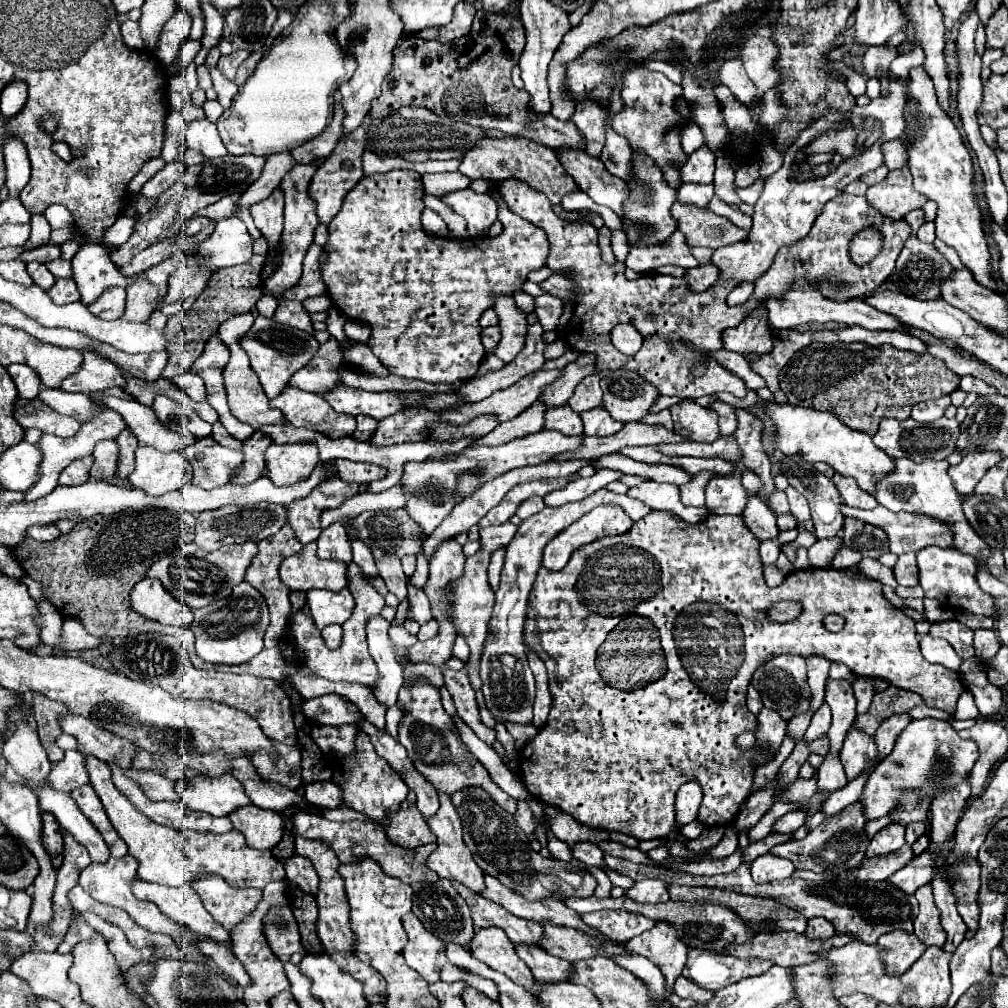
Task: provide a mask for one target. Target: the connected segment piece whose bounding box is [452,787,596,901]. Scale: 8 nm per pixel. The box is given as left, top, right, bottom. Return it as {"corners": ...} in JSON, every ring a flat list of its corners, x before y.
{"corners":[[464,787,452,795,452,803,462,817,462,827,464,827,464,841,474,853,474,861,478,863,480,869,486,873,494,875,500,883,514,887,516,893,528,897,528,899,544,899,544,897,554,897,554,899,566,899,566,897,590,897,594,895,596,889,596,879,586,873,586,871,572,871,570,865,566,865,566,873,578,873,582,875,582,885,572,887,568,881,560,877,560,871,564,867,562,861,558,859,548,859,542,857,538,851,530,847,528,835,518,827,514,815,504,811,498,803,492,801,492,795,484,791,482,787]]}

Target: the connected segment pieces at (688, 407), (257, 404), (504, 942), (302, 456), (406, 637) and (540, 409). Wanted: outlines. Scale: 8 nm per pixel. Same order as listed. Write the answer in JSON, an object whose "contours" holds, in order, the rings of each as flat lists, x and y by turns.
{"contours":[[[684,399,670,407,674,431,700,443,712,443,720,437,718,417,710,407,702,407,692,399]],[[238,343,230,345,230,361,222,375,228,393,228,405,236,419,250,423,254,429,284,421,280,411,270,409,268,397,264,395,256,373,250,369,248,355,244,355,244,349,238,347]],[[498,927,478,929,474,939,470,941,470,953,478,961,486,963,494,971,504,973,506,977,510,977,526,989,530,989,530,985,534,983,528,965,516,955,512,941]],[[294,443,292,447,274,447,270,445,264,453,264,477,274,485,292,485,308,479,318,461,316,447,308,443]],[[392,625,390,627,390,639,392,639,392,643,398,647,398,651,400,651,400,661,402,663,406,663,408,659,406,659,406,655,404,655,404,647,410,647,412,643,416,643,418,639,416,639,416,635,410,635,408,631,406,631,406,627,404,625]],[[536,399,536,403,532,403,520,415,516,415,510,421,504,421,492,433,488,433,484,439,478,439,476,443,472,443,468,449,480,447,480,445,496,447,496,445,504,445,508,441,532,435,532,433,536,433,536,431,540,431,544,427,544,411,546,411,546,403]]]}

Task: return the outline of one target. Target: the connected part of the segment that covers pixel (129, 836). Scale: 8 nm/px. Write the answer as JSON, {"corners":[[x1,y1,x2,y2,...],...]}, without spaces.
{"corners":[[84,763,90,775,90,785,100,797,104,811,114,825,116,833,128,845,128,855,138,861,138,877,152,883,182,887,190,885,194,875,200,873,218,873,232,887,258,887,264,889,272,881,282,881,286,877,284,863,272,855,270,849,252,849,246,845,244,835,238,831,228,831,222,835,216,833,198,833,198,831,176,831,150,821,140,813,126,795,112,787,110,771,106,763]]}

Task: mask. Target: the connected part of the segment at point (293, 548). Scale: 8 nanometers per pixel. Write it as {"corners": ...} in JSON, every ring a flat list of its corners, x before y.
{"corners":[[284,525,276,535,270,535,268,539,264,539,264,541,258,543,258,555,252,559,252,563,250,563,248,571,246,571,246,581,248,581,256,591,260,591,260,595,266,599,268,609,270,609,270,625,268,625,266,635,264,635,266,647,278,645,280,639,282,639,282,635,284,635,286,629,288,629,288,621,290,621,290,613,292,613,292,603,290,603,290,599,288,599,288,597,290,597,290,589,280,581,280,577,278,577,278,567,280,567,280,563,282,563,282,559,284,559,286,555,294,555,294,553,298,553,300,549,302,549,302,545,298,543,298,539,296,539,292,527,290,527,290,525]]}

